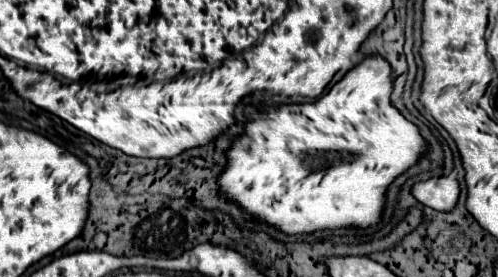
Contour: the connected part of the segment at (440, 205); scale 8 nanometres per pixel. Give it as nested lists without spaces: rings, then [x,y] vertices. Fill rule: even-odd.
[[[453,176],[431,178],[427,182],[419,182],[413,188],[413,196],[421,204],[439,212],[451,212],[457,206],[459,192],[459,182]]]

